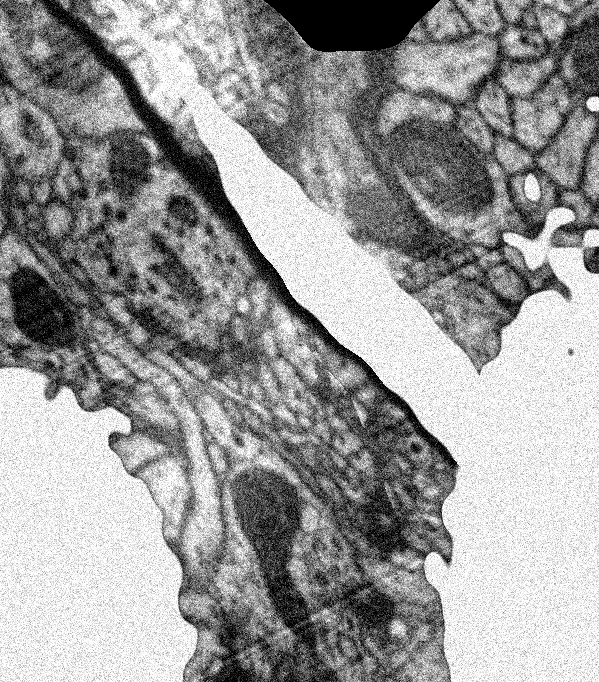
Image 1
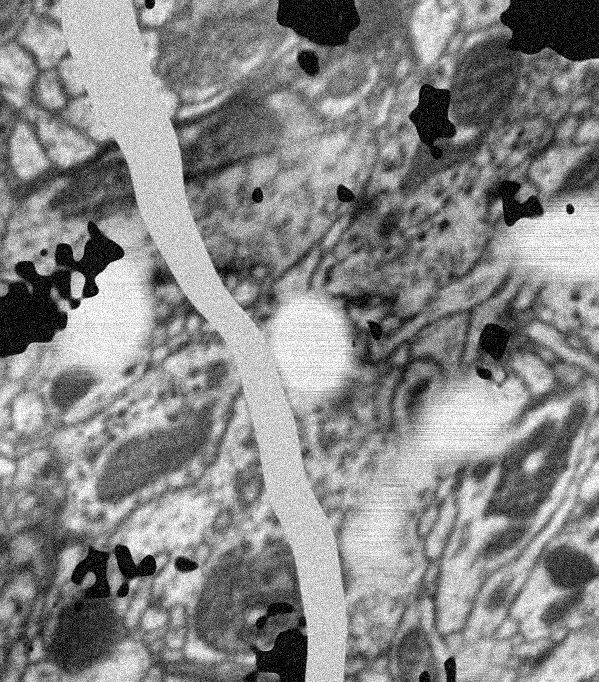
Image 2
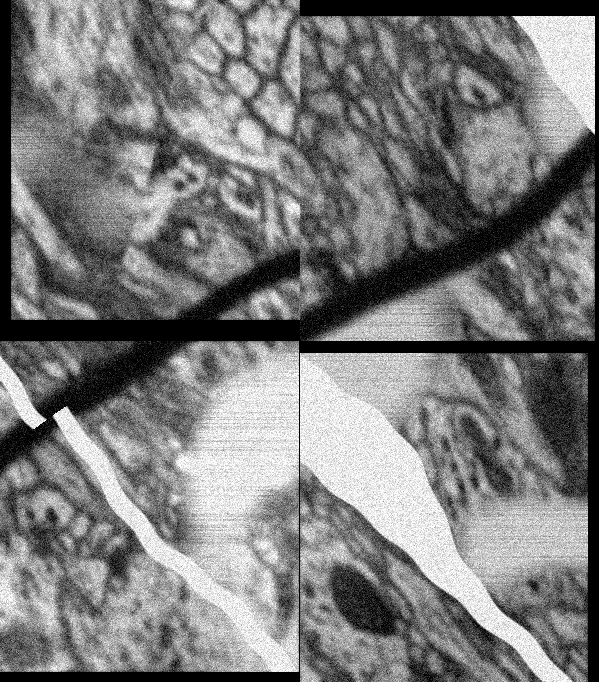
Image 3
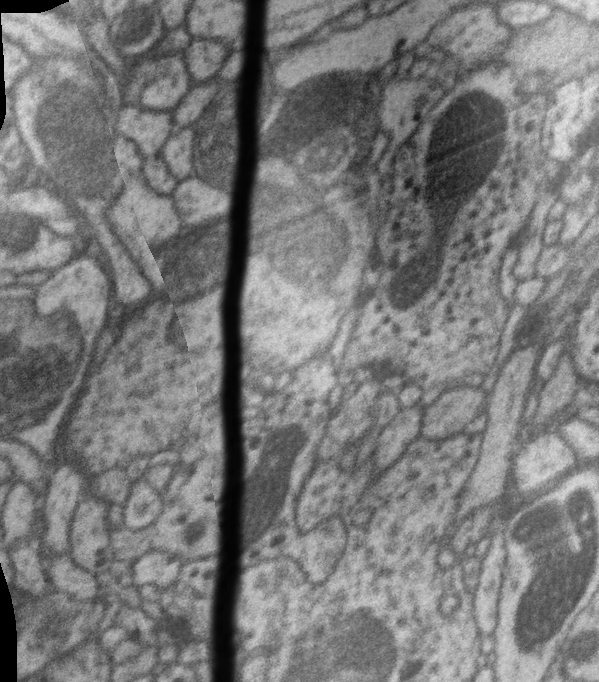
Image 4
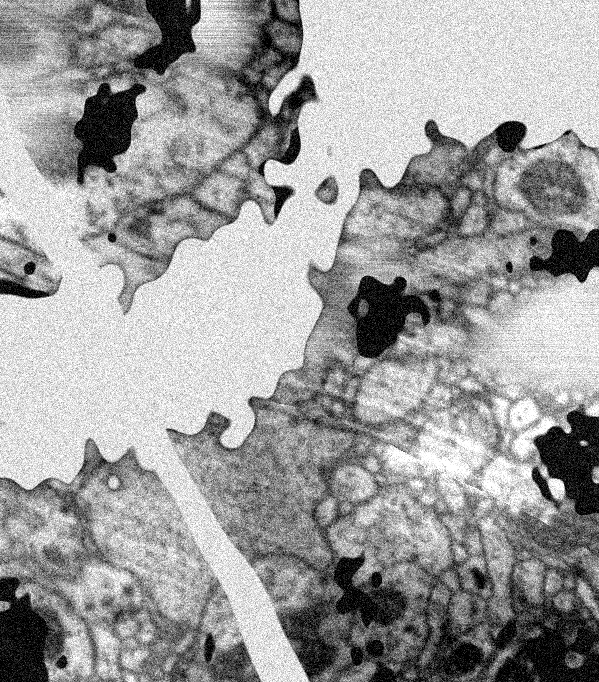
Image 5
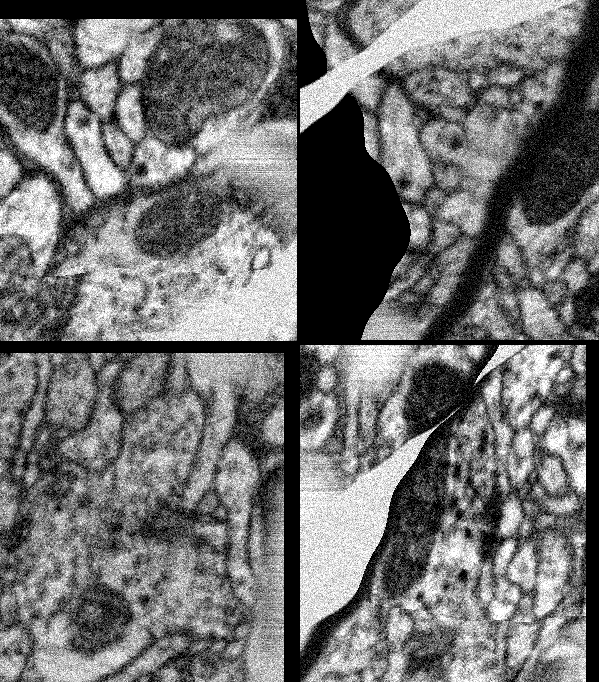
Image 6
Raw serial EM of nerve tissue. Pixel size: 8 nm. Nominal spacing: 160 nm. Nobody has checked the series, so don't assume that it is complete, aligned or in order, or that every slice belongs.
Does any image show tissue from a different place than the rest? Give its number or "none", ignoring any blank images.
5

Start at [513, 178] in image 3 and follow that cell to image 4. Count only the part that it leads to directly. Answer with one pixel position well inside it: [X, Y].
[538, 466]

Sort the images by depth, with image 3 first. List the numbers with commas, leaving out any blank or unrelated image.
3, 1, 2, 4, 6

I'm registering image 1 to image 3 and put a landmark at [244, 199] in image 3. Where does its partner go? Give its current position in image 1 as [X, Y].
[506, 284]

